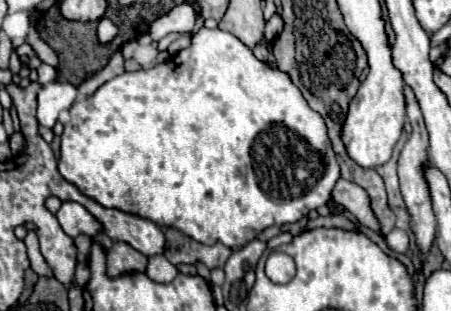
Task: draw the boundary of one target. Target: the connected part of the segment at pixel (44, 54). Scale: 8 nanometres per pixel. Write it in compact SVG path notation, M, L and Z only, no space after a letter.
M30 25L30 31L28 31L28 43L34 47L36 55L41 59L42 62L48 63L59 70L58 56L53 49L50 49L49 45L46 45L38 33L36 33L36 27Z

